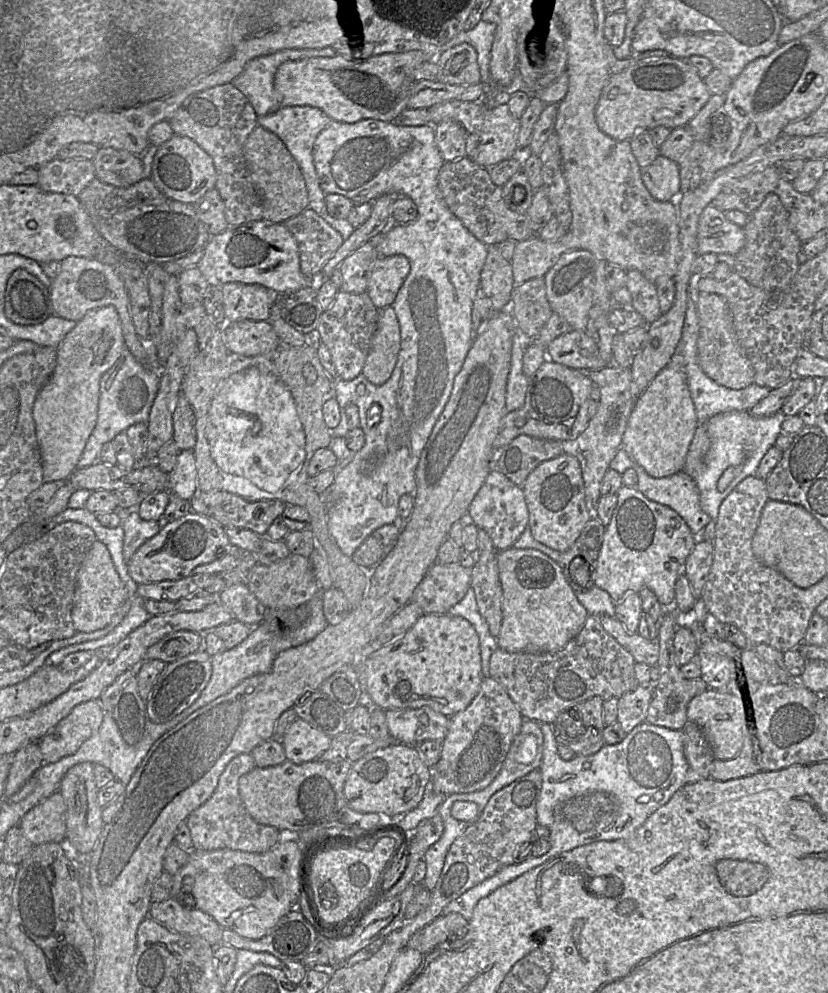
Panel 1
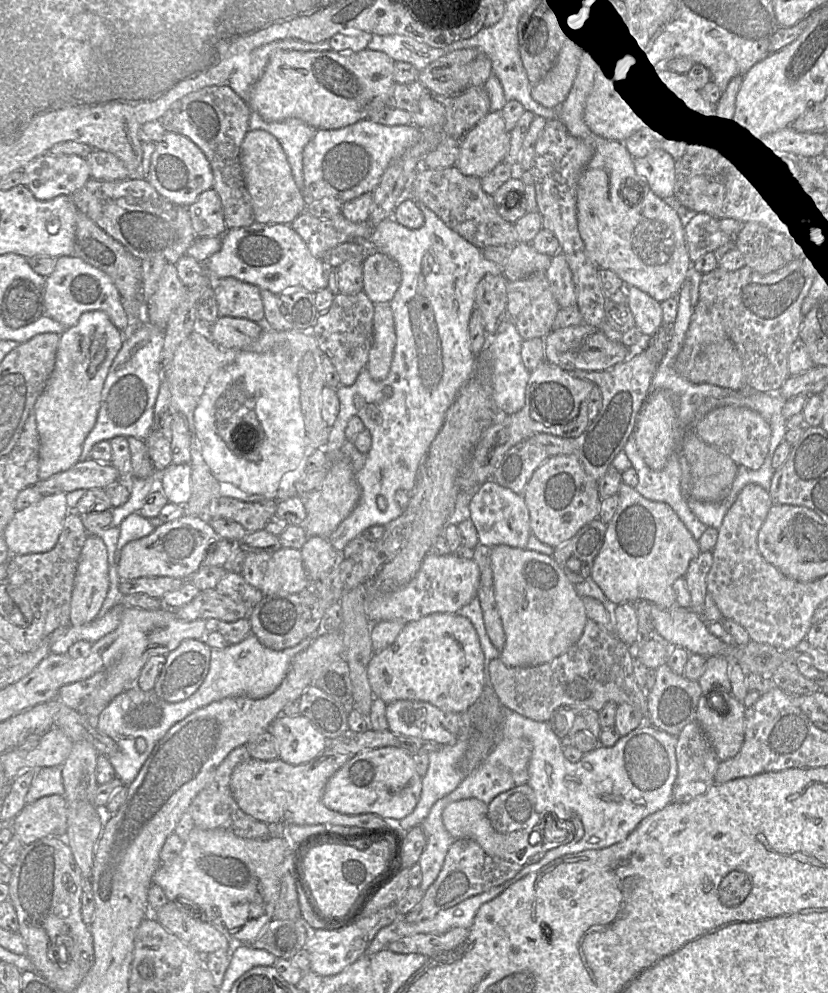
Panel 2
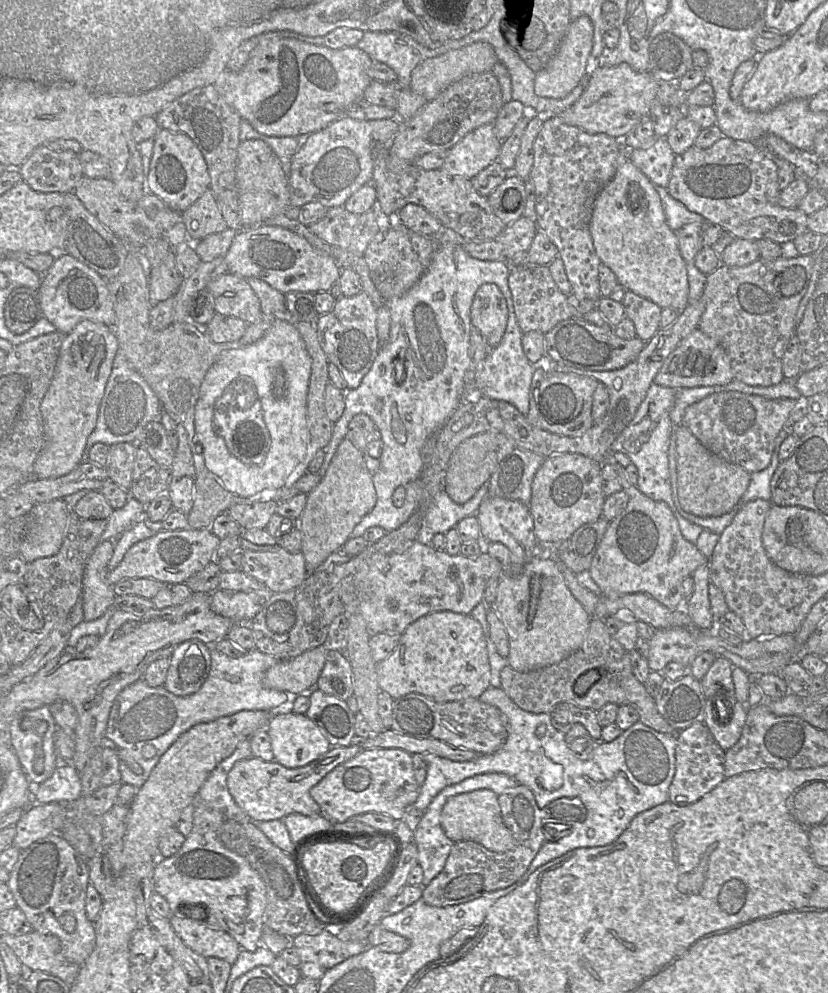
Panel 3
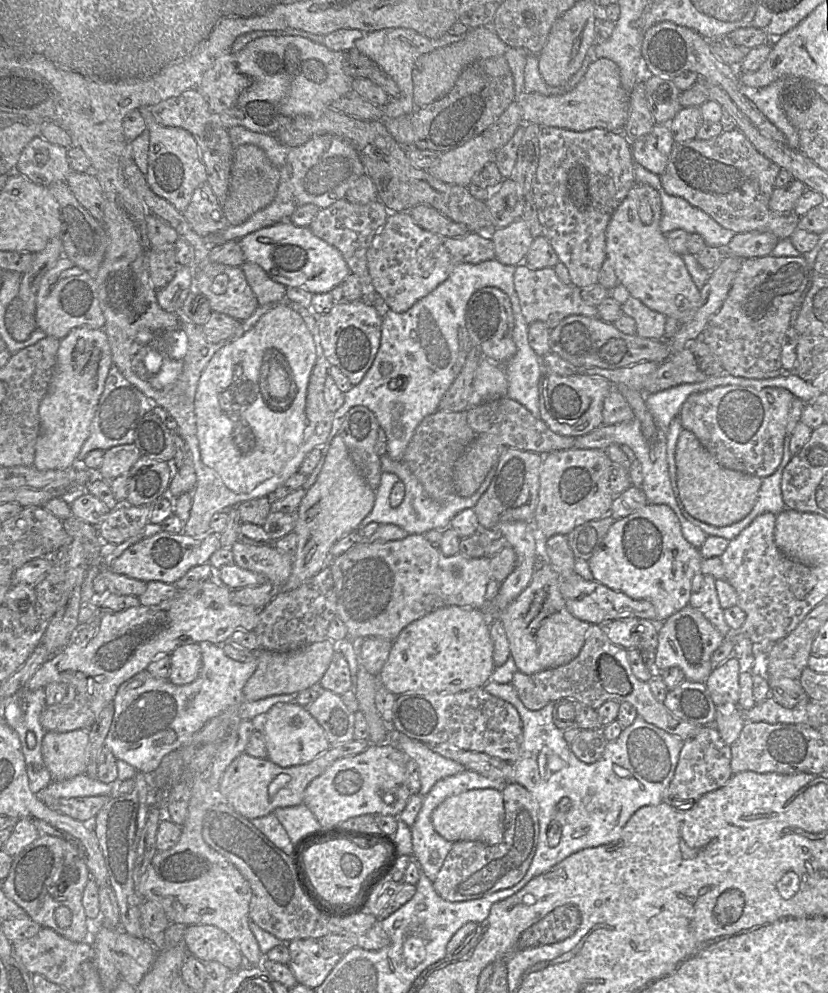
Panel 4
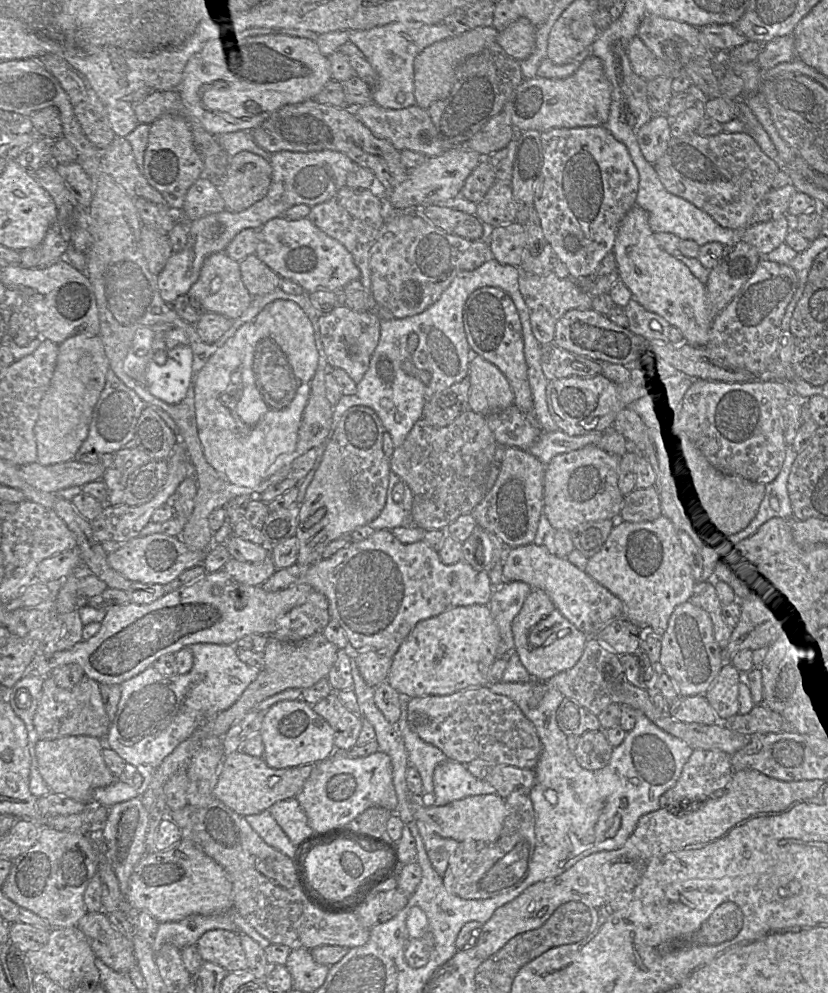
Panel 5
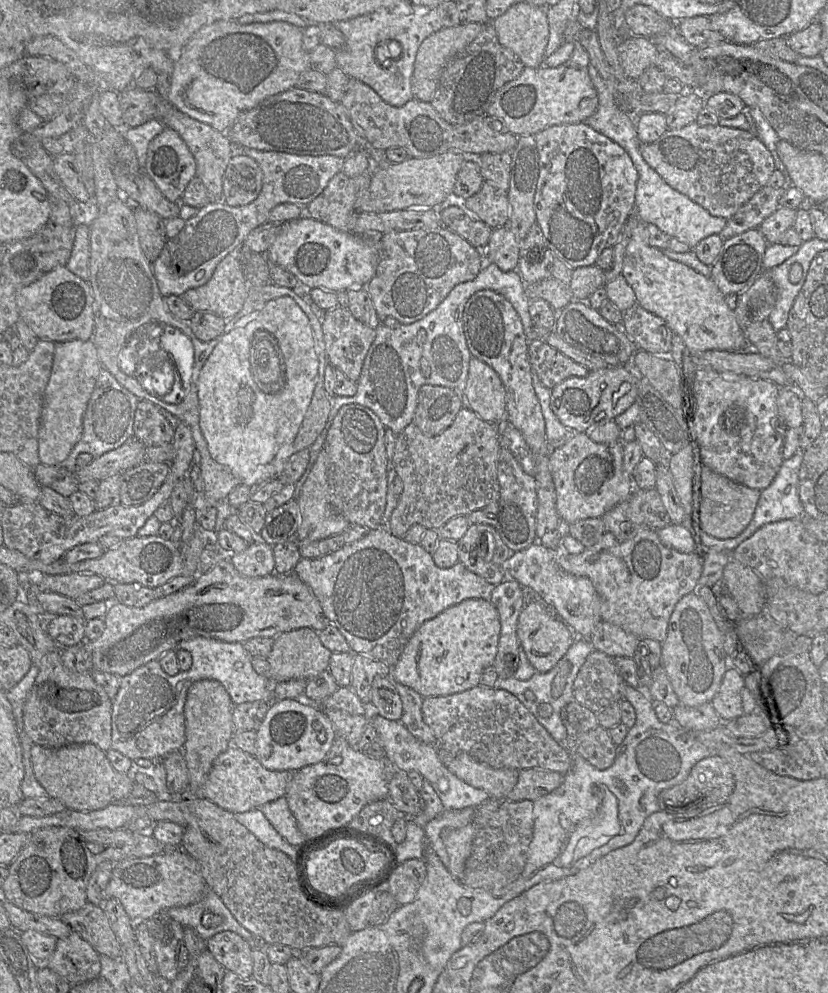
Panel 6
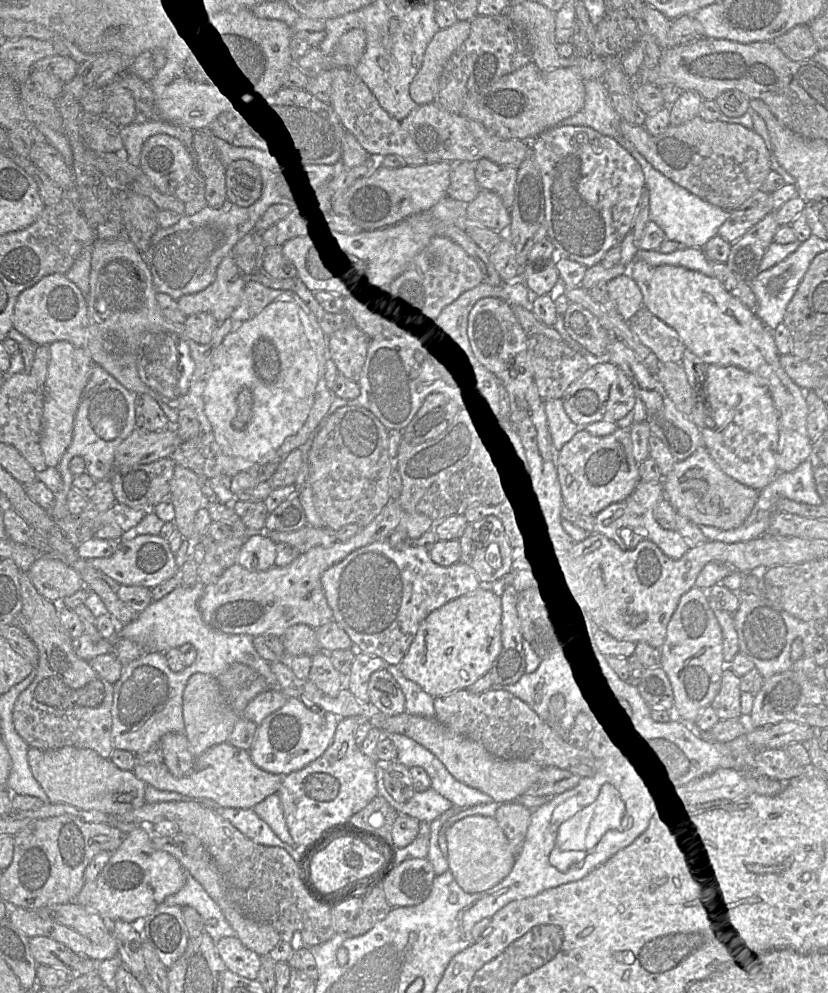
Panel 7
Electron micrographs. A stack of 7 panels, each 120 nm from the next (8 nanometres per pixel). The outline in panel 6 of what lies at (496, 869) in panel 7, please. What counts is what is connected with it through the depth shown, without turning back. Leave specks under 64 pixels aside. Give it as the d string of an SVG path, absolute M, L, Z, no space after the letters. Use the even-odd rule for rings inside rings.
M470 822L461 828L444 829L441 837L449 855L448 870L451 875L461 881L465 862L471 853L472 843L478 826Z

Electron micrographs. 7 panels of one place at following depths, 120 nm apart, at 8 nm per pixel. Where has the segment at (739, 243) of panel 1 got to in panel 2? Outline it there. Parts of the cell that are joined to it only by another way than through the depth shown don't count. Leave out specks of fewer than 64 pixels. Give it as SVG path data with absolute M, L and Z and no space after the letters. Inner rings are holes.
M704 212L691 214L685 221L684 230L692 262L732 240L721 230L719 219Z

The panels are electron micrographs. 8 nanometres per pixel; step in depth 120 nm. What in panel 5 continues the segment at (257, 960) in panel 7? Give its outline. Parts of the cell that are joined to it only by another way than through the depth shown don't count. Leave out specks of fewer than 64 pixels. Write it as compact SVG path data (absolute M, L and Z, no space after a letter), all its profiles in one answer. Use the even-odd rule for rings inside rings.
M224 929L209 930L198 939L196 946L204 961L218 964L227 972L248 970L239 933Z

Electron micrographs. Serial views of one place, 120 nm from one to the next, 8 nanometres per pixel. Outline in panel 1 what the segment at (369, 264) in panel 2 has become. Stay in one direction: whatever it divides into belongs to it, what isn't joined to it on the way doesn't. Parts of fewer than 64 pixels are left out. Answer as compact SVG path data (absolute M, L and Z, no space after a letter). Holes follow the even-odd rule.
M403 255L376 258L367 287L367 294L376 308L392 305L409 270L409 261Z

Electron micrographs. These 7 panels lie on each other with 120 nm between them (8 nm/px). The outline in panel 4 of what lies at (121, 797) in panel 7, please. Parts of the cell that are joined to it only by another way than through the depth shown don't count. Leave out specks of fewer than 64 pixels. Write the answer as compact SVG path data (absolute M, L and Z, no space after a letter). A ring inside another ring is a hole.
M89 730L46 732L42 740L42 758L52 781L64 781L85 774Z

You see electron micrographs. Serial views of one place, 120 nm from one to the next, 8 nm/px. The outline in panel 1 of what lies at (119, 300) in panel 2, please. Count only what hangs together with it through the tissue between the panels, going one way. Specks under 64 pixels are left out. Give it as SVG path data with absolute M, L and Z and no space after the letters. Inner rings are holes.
M68 256L61 261L61 270L52 280L49 292L53 314L76 322L81 320L92 309L106 305L114 306L120 318L125 346L139 363L148 366L148 342L141 339L135 331L130 314L130 301L125 285L111 265L92 258Z

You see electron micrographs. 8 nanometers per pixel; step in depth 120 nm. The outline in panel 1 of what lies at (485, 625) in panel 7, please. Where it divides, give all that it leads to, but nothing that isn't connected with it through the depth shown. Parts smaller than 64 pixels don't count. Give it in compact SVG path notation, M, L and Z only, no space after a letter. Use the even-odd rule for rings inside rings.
M424 613L403 635L371 653L359 672L361 693L366 690L374 707L428 707L448 717L470 704L483 678L480 642L474 626L449 613Z

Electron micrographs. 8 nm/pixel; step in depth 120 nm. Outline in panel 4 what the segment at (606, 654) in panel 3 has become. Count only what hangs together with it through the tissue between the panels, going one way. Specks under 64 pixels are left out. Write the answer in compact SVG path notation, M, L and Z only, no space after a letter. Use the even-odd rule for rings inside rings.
M599 625L590 627L578 656L569 663L535 674L517 671L510 683L516 689L524 706L531 711L540 710L548 703L556 702L561 698L574 698L595 710L607 701L614 701L619 704L631 704L638 716L647 723L679 737L682 741L693 738L699 729L704 727L675 718L662 703L658 702L652 695L648 683L634 676L628 661L627 650L613 644Z

